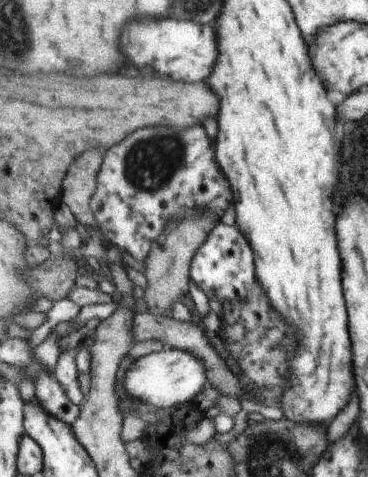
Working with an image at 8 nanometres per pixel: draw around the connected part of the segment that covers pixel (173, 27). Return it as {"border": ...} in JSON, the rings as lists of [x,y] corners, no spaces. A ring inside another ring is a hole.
{"border":[[[140,18],[138,22],[130,22],[130,26],[126,26],[126,30],[122,32],[122,54],[126,54],[128,64],[136,68],[150,66],[156,70],[160,78],[174,78],[175,81],[183,83],[200,83],[212,74],[212,66],[218,60],[218,40],[212,26],[200,26],[196,22],[176,20],[176,18],[164,18],[164,20],[150,18],[150,22],[142,22]]]}

